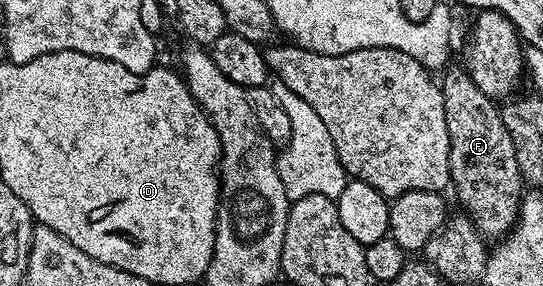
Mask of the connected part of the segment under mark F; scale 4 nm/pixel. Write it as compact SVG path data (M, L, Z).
M450 65L440 75L439 85L443 92L443 112L447 116L449 181L454 187L457 185L460 209L468 214L469 219L477 226L478 232L485 235L486 239L500 240L516 226L517 213L521 211L523 179L519 172L519 164L515 160L515 144L511 144L511 136L507 136L507 128L503 128L498 103L476 87L464 65Z

